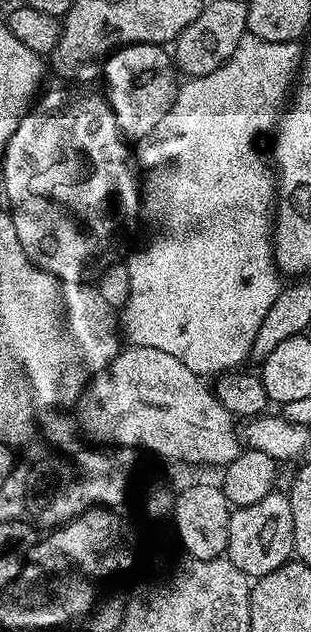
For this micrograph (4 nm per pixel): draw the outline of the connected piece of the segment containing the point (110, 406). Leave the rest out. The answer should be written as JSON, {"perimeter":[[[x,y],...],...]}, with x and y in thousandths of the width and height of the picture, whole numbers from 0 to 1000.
{"perimeter":[[[408,544],[357,570],[347,582],[305,589],[286,609],[264,617],[244,636],[251,666],[264,671],[267,682],[302,696],[293,699],[341,707],[402,707],[421,714],[473,710],[534,729],[723,739],[746,733],[746,726],[772,722],[785,699],[759,672],[752,679],[746,655],[714,642],[685,614],[659,606],[666,604],[646,595],[611,587],[563,563],[540,562],[511,551]]]}

